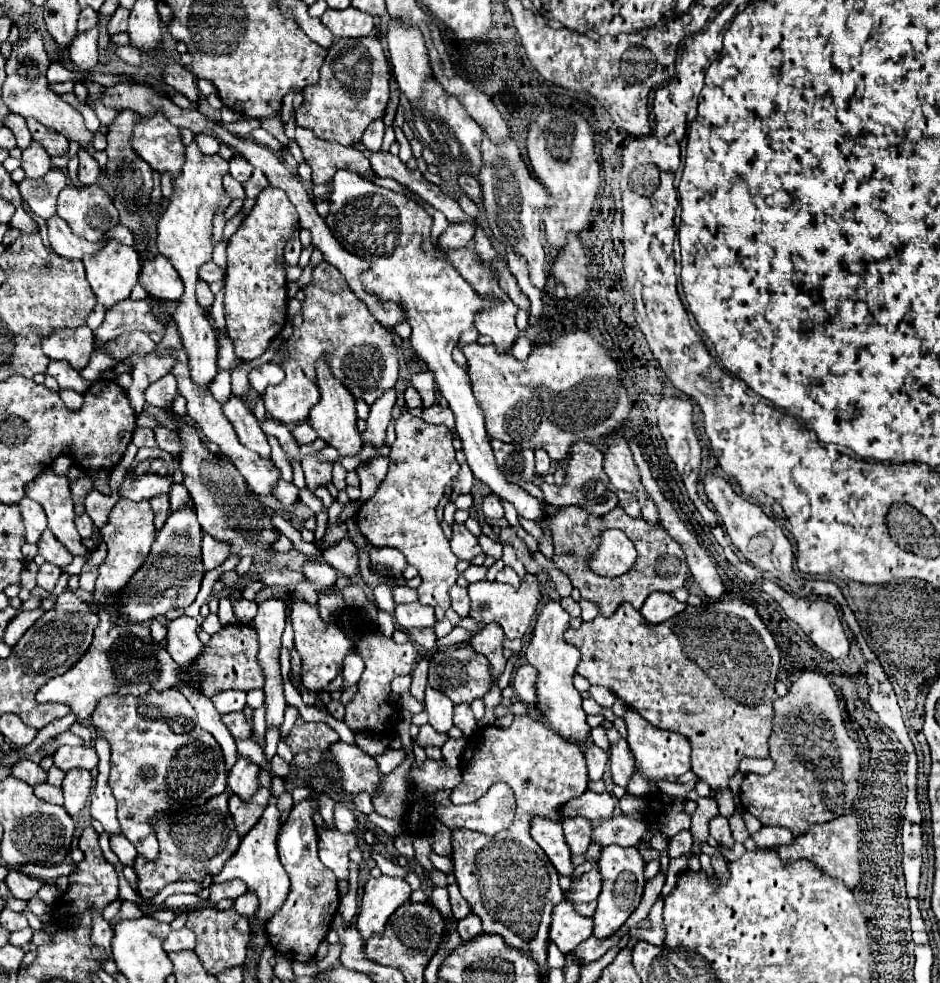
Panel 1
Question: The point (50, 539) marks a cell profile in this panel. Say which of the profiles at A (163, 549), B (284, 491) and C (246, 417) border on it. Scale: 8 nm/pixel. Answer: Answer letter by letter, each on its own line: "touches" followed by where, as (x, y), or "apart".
A: apart
B: apart
C: apart

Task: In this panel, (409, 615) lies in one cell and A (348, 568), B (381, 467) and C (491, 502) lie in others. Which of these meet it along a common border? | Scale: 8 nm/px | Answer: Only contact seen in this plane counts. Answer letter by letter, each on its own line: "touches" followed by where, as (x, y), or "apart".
A: apart
B: apart
C: apart

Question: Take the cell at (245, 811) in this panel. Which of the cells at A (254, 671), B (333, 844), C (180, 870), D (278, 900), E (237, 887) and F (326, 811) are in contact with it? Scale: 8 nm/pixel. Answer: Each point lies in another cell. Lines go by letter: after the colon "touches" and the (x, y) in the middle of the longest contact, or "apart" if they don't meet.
A: apart
B: apart
C: touches (231, 817)
D: touches (255, 823)
E: apart
F: apart

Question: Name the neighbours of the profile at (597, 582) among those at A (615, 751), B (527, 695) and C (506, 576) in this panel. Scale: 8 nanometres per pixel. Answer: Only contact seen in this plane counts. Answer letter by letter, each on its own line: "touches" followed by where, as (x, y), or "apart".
A: apart
B: apart
C: apart

